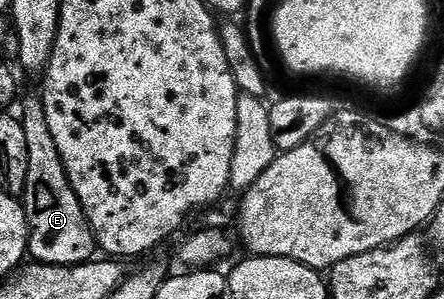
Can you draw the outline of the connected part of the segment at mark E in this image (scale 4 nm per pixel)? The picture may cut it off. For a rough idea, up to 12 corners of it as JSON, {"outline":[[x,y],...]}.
{"outline":[[41,96],[21,98],[20,198],[37,264],[95,258]]}

